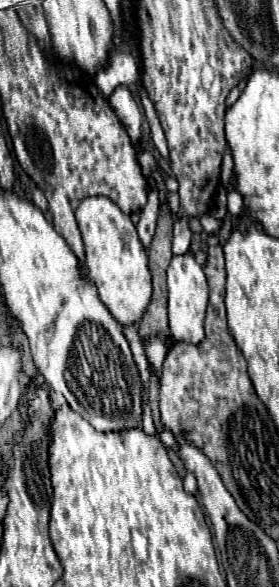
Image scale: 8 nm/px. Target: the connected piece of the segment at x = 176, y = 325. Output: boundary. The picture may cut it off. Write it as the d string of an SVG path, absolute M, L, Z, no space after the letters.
M183 254L183 256L173 256L169 268L167 268L167 284L169 284L169 332L171 338L177 342L191 342L199 344L205 336L203 330L203 320L205 320L205 310L209 302L209 286L203 274L203 268L195 262L193 254Z

